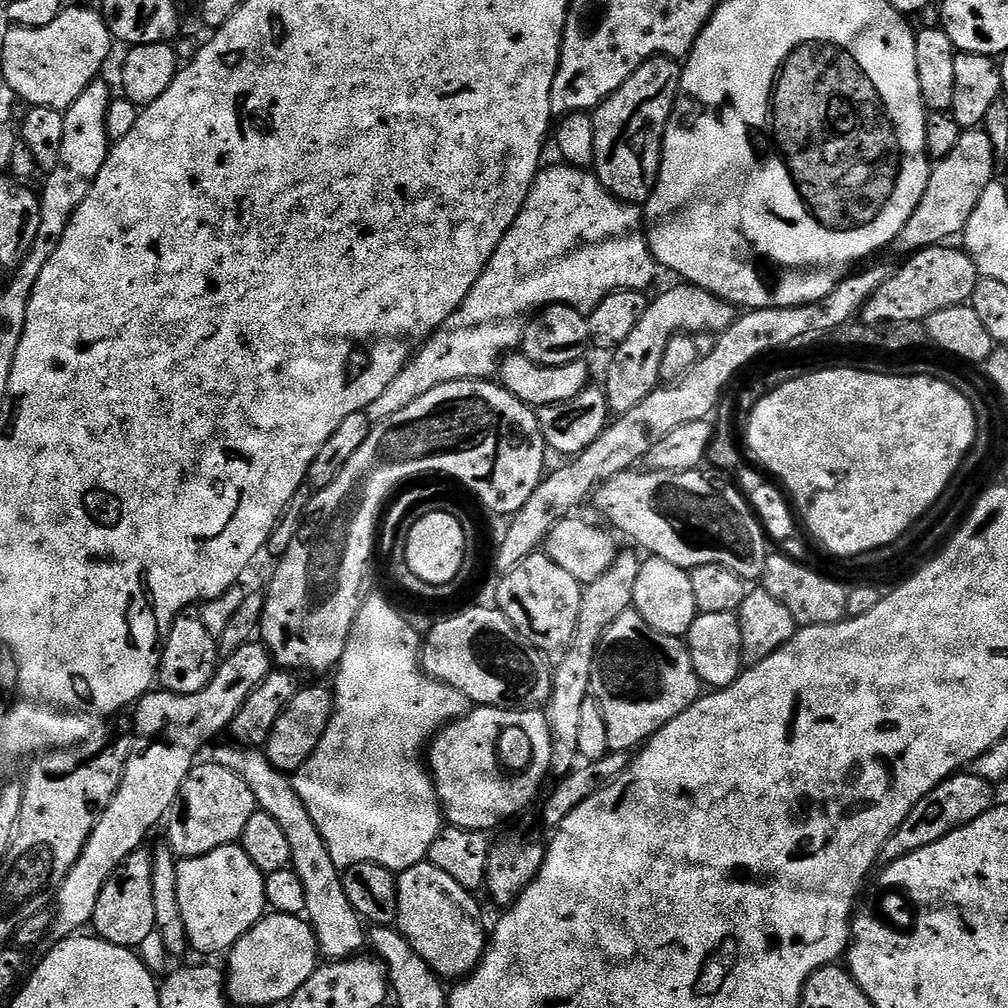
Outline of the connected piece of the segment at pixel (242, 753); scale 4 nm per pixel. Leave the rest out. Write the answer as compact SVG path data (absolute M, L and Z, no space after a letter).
M227 742L217 750L214 763L226 766L226 770L234 770L250 790L254 790L259 811L270 814L278 826L282 826L286 839L290 841L292 863L290 867L302 878L302 886L306 889L306 919L316 932L316 943L320 945L320 955L325 961L350 960L363 953L366 948L366 924L350 906L350 898L346 898L342 870L330 858L330 850L326 850L326 842L314 826L314 818L310 818L310 810L298 798L291 779L276 769L268 761L263 751L237 746Z

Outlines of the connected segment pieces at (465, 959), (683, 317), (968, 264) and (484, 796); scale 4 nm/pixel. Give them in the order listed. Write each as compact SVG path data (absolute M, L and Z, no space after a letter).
M430 862L415 864L399 873L398 914L395 927L408 939L410 946L422 954L441 978L456 982L471 974L480 964L488 947L489 933L484 933L484 916L480 904L467 888L458 886L446 870L438 870Z
M677 283L677 288L668 288L657 300L649 303L646 314L638 321L638 326L611 353L608 364L608 377L602 381L602 387L608 399L608 410L613 417L625 416L646 399L661 383L660 367L662 354L670 346L670 338L681 334L701 334L700 332L724 332L736 321L738 309L727 304L722 298L702 290L696 284Z
M933 246L913 252L901 268L897 267L878 290L866 302L862 320L868 326L889 324L918 324L938 310L950 310L950 306L968 304L974 294L974 286L982 279L974 262L963 247Z
M483 706L473 707L465 716L460 717L459 720L455 720L452 724L447 724L445 728L436 735L435 740L432 741L430 745L430 771L432 773L432 781L436 783L436 793L438 794L438 798L440 799L440 806L444 810L444 815L446 817L447 823L451 825L453 828L465 828L466 830L478 830L479 832L487 832L491 833L493 831L492 828L496 828L499 826L503 820L508 820L511 816L516 816L520 811L523 810L524 807L527 806L528 803L531 802L532 799L535 798L536 795L540 792L540 787L544 784L544 779L547 778L548 772L550 776L550 769L552 768L552 727L548 724L547 715L543 711L540 710L517 710L515 708L486 708Z

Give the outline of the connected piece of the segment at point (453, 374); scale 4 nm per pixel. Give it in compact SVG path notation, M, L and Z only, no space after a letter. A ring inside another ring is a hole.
M556 162L553 168L548 168L548 166L541 167L540 171L536 173L536 180L532 183L530 194L526 198L524 208L518 214L514 226L504 235L502 242L494 250L486 270L478 278L478 282L474 282L470 294L462 302L460 309L454 314L450 314L450 318L445 324L419 345L418 351L409 360L408 365L398 374L398 378L394 378L394 382L390 382L390 386L386 386L386 390L382 390L382 395L374 398L374 402L370 402L370 406L366 410L367 414L374 422L385 420L392 417L393 414L398 414L398 410L406 410L406 406L410 406L410 402L418 402L418 398L422 398L422 394L430 394L430 390L434 390L446 382L454 382L455 380L487 380L495 377L500 367L500 361L513 350L519 349L520 341L524 338L524 328L528 324L530 317L537 310L546 308L549 304L569 304L571 308L578 308L581 312L587 314L598 306L598 302L602 302L602 298L606 298L612 292L621 292L627 288L635 292L648 290L648 287L656 280L656 272L658 273L658 265L656 259L652 257L652 251L648 245L646 216L637 205L628 204L624 200L619 200L617 196L611 196L602 186L600 179L591 171L574 168L572 165L563 162Z

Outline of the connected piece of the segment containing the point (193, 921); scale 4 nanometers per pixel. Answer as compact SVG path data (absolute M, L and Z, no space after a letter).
M239 843L177 863L179 909L193 953L227 953L260 921L266 912L264 878Z

